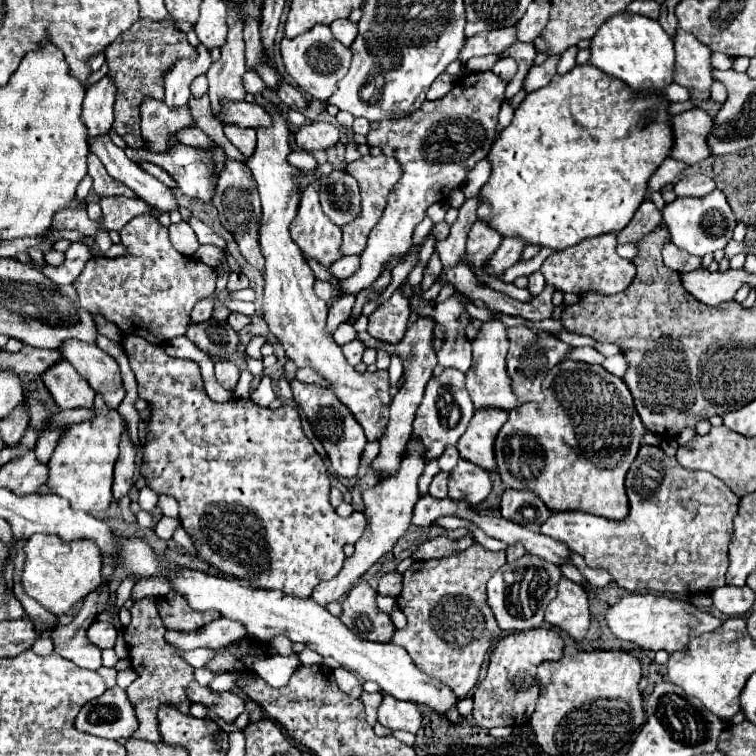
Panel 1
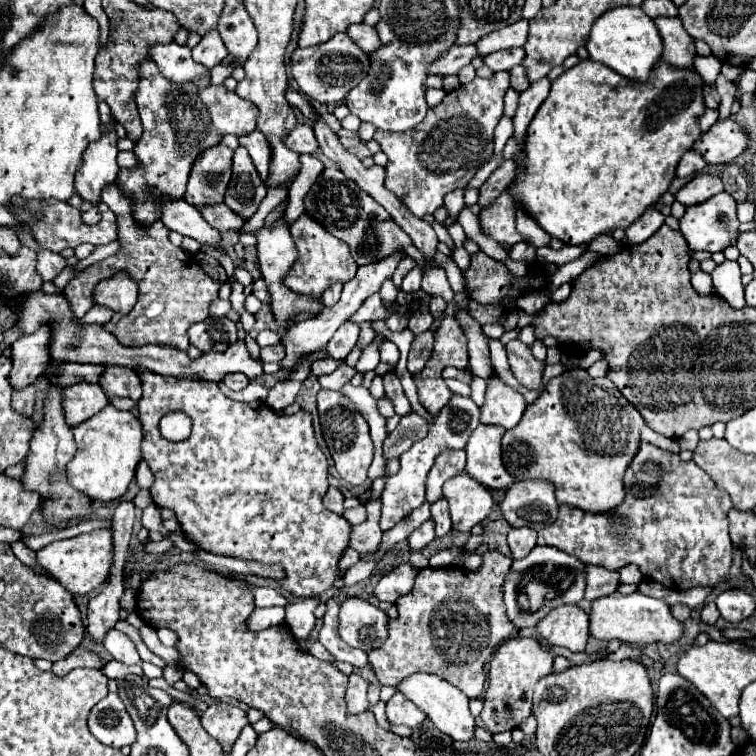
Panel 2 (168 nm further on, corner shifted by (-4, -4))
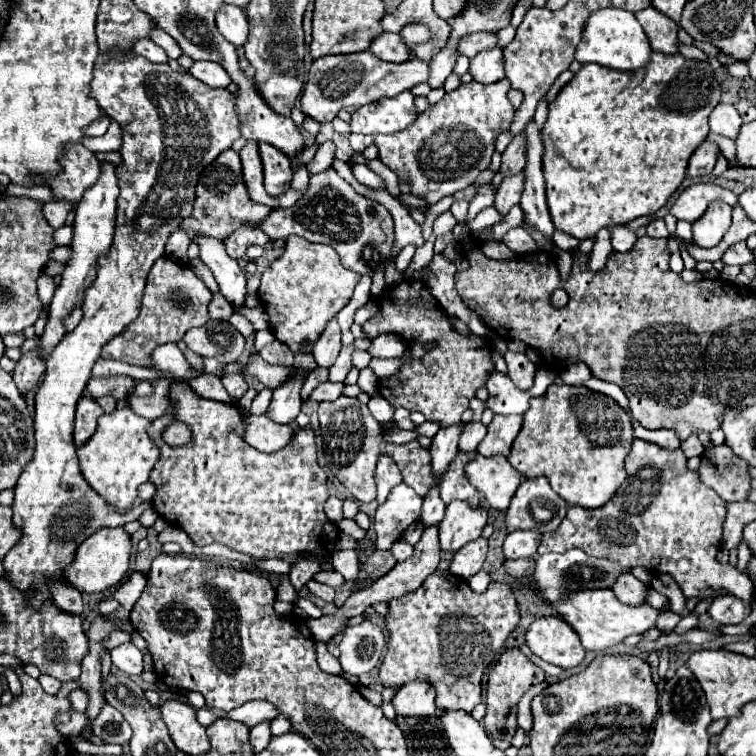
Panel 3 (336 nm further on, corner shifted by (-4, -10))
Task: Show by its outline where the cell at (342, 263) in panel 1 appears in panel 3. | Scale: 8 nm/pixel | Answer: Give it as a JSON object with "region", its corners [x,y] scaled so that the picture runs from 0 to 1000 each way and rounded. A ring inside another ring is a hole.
{"region":[[[444,419],[437,422],[434,433],[426,438],[426,443],[421,446],[421,454],[415,456],[415,475],[421,480],[421,485],[439,485],[442,475],[447,472],[450,464],[450,435],[447,435],[447,425]]]}

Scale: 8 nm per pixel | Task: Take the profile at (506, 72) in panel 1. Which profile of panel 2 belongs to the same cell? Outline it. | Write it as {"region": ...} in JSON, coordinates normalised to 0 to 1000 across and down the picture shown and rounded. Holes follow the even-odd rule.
{"region":[[[672,118],[667,128],[667,152],[677,155],[683,149],[683,142],[685,142],[685,123],[680,118]]]}

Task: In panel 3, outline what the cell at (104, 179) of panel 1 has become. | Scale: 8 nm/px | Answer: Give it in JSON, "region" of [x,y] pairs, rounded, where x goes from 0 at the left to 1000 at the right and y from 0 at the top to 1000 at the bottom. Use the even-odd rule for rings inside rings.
{"region":[[[212,340],[204,353],[198,356],[196,372],[193,372],[193,388],[188,396],[185,417],[167,433],[167,438],[156,440],[143,451],[143,456],[135,459],[138,475],[156,475],[172,483],[193,483],[198,480],[198,464],[206,456],[222,454],[222,451],[241,451],[243,440],[254,433],[262,433],[272,427],[275,419],[275,401],[280,396],[280,388],[270,377],[265,366],[257,364],[257,358],[249,353],[249,348],[230,345],[225,340]]]}

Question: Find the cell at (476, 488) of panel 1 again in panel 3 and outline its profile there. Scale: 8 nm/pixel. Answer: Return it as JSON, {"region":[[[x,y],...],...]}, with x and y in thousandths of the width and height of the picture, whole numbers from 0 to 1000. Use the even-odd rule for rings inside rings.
{"region":[[[598,663],[582,689],[582,726],[606,729],[624,713],[632,713],[646,692],[643,671],[624,671],[619,663]]]}

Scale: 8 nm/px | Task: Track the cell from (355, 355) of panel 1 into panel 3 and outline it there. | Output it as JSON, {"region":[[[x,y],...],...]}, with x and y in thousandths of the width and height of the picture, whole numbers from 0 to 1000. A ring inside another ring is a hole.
{"region":[[[431,504],[431,507],[426,507],[426,509],[421,509],[415,517],[413,517],[413,522],[407,525],[407,528],[413,528],[413,530],[442,530],[442,528],[447,528],[450,522],[452,522],[452,515],[455,515],[455,507],[439,507],[439,504]]]}

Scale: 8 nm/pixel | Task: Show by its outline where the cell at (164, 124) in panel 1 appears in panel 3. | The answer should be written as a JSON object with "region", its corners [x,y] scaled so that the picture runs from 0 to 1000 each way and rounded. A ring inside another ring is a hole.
{"region":[[[132,73],[124,86],[124,102],[119,110],[119,128],[130,134],[135,147],[159,163],[164,192],[159,197],[161,218],[153,221],[156,231],[156,274],[153,274],[153,308],[148,327],[140,340],[130,343],[130,366],[108,401],[108,425],[103,433],[85,443],[74,456],[66,475],[61,478],[58,501],[48,517],[48,591],[45,604],[32,618],[19,657],[19,694],[29,700],[29,713],[11,729],[5,739],[8,763],[16,766],[16,774],[32,782],[48,782],[42,800],[53,803],[58,792],[66,792],[61,776],[63,763],[82,763],[82,745],[93,745],[93,734],[103,726],[103,718],[116,713],[124,702],[135,697],[159,697],[159,684],[151,671],[138,660],[130,660],[119,642],[108,634],[103,623],[103,602],[98,589],[98,544],[103,528],[111,522],[111,512],[119,501],[124,478],[132,472],[132,462],[151,443],[161,440],[185,414],[185,398],[193,377],[198,353],[209,340],[217,337],[217,324],[225,306],[235,303],[238,295],[251,284],[257,271],[257,247],[272,218],[278,218],[294,200],[317,181],[317,155],[312,126],[302,118],[283,118],[251,99],[238,99],[225,91],[225,86],[204,86],[196,78],[183,73]]]}

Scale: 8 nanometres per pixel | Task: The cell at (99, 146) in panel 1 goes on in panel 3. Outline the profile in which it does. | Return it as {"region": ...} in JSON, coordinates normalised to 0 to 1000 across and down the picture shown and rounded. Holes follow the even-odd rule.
{"region":[[[254,311],[254,321],[265,329],[265,343],[270,351],[283,361],[291,388],[307,401],[307,403],[323,403],[325,393],[325,364],[317,356],[315,345],[307,343],[299,335],[299,324],[294,316],[283,316],[278,311]]]}

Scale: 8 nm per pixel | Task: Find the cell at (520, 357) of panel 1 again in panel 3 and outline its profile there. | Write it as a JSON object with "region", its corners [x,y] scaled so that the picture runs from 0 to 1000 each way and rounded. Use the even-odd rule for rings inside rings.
{"region":[[[667,467],[669,483],[672,483],[672,499],[683,507],[685,515],[701,515],[706,509],[709,499],[709,483],[693,470],[693,467]]]}

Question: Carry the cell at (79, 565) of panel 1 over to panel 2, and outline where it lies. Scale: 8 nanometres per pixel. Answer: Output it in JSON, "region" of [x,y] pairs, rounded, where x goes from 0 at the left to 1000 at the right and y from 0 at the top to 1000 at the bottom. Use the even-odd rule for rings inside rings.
{"region":[[[127,700],[122,705],[108,705],[95,713],[82,713],[61,721],[50,729],[50,745],[58,755],[63,755],[79,774],[85,774],[98,787],[114,787],[140,771],[148,750],[148,702]]]}

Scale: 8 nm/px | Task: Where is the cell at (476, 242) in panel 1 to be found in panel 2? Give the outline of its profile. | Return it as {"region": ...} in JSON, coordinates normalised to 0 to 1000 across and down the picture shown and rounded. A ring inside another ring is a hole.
{"region":[[[661,255],[656,266],[651,266],[643,276],[635,282],[635,298],[643,306],[646,313],[656,316],[659,321],[669,319],[675,324],[688,321],[690,313],[685,313],[683,306],[683,274],[675,261],[675,255]]]}

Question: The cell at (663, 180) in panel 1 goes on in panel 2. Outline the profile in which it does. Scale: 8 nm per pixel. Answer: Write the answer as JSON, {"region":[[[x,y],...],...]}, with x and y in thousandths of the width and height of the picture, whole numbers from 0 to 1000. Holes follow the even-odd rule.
{"region":[[[913,197],[913,200],[899,210],[897,224],[894,224],[894,231],[897,231],[897,234],[913,234],[913,231],[918,231],[918,229],[926,229],[931,221],[934,221],[931,208],[929,208],[923,200]]]}

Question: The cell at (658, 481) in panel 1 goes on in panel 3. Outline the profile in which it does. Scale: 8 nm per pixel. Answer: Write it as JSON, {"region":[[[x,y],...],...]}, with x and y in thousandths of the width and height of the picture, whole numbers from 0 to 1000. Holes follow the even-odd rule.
{"region":[[[839,581],[836,583],[836,597],[828,604],[828,623],[831,631],[823,639],[820,649],[812,655],[812,663],[802,665],[791,676],[775,676],[772,671],[751,671],[749,687],[741,692],[735,702],[728,708],[717,708],[717,718],[712,724],[712,731],[746,731],[751,726],[770,726],[772,731],[783,737],[799,737],[820,745],[823,753],[836,753],[836,750],[854,750],[862,758],[881,758],[889,761],[889,766],[897,771],[902,779],[905,790],[937,790],[944,782],[960,779],[963,784],[979,790],[981,795],[995,795],[997,792],[997,771],[992,771],[989,761],[981,761],[976,753],[966,747],[952,747],[947,742],[947,731],[955,718],[955,692],[960,684],[960,663],[947,655],[939,644],[934,644],[923,626],[910,623],[907,618],[907,604],[899,594],[884,597],[876,594],[865,586]],[[889,745],[894,753],[914,753],[914,763],[892,761]]]}

